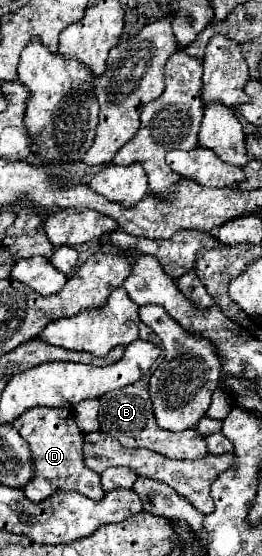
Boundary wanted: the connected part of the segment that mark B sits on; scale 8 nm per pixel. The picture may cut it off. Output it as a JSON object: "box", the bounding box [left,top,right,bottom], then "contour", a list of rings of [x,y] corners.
{"box":[100,373,208,459],"contour":[[[150,373],[144,375],[138,383],[108,391],[106,395],[100,397],[102,411],[100,411],[100,429],[114,439],[118,439],[124,447],[146,447],[152,451],[158,451],[170,459],[204,459],[208,457],[206,451],[206,437],[200,435],[198,429],[186,429],[186,431],[164,431],[162,427],[156,425],[152,403],[150,403],[150,393],[148,393],[148,381]]]}

